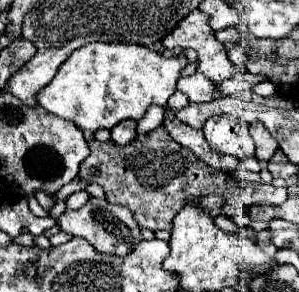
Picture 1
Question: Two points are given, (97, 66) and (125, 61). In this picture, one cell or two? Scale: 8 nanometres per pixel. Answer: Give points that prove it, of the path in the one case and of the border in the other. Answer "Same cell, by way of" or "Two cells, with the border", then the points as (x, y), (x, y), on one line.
Same cell, by way of (111, 68)

